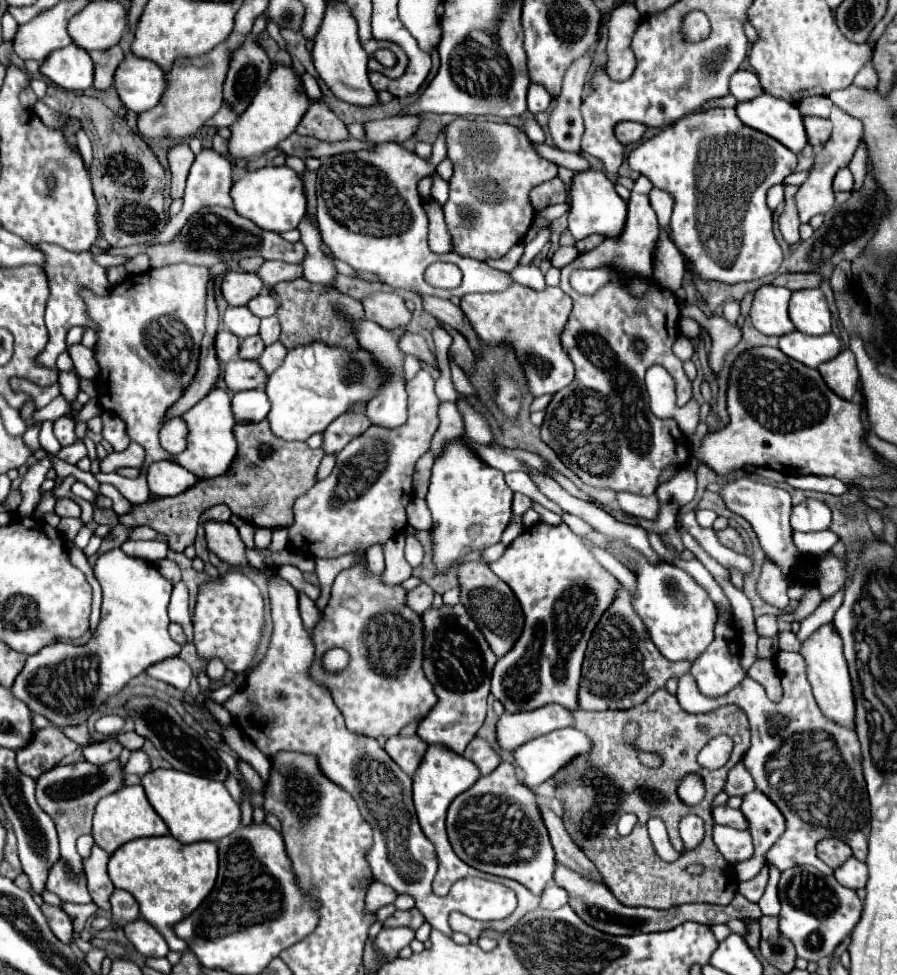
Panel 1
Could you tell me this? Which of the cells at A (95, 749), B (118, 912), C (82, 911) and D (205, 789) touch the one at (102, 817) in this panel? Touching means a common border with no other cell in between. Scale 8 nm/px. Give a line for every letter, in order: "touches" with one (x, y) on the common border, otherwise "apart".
A: apart
B: apart
C: apart
D: touches (153, 808)

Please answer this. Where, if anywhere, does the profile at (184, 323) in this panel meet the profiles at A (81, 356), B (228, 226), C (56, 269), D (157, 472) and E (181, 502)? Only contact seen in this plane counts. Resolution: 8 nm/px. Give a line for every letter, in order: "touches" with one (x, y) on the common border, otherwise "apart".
A: touches (95, 362)
B: touches (182, 262)
C: touches (82, 299)
D: touches (146, 470)
E: touches (140, 502)

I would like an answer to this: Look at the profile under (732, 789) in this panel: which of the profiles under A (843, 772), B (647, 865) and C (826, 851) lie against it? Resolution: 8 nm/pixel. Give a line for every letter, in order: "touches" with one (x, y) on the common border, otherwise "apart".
A: touches (749, 773)
B: touches (727, 774)
C: apart

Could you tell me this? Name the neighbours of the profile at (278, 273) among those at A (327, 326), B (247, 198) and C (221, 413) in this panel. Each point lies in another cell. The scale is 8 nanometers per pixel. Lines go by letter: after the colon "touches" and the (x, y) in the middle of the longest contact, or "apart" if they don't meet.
A: touches (287, 280)
B: apart
C: apart

